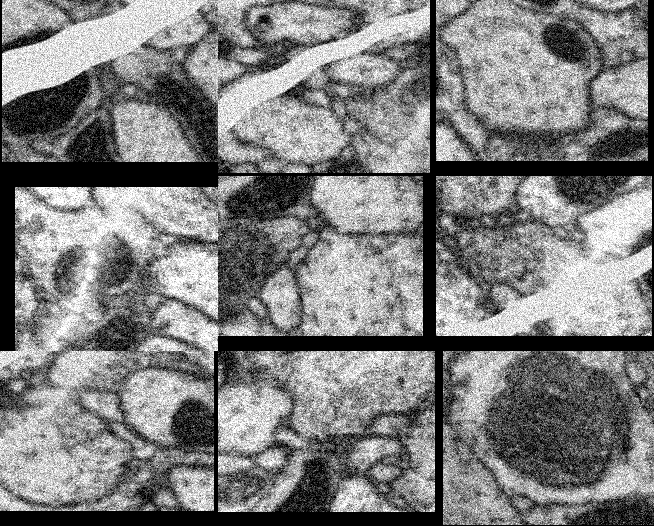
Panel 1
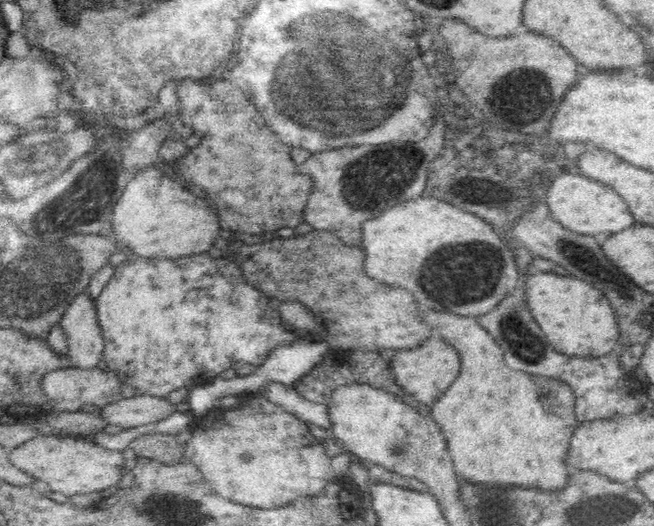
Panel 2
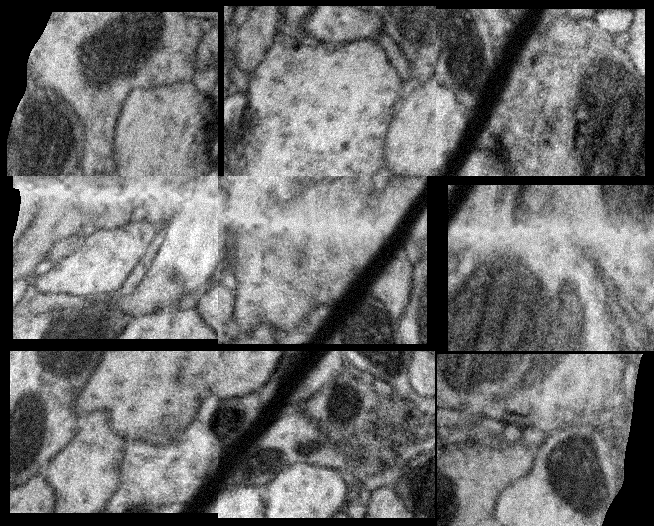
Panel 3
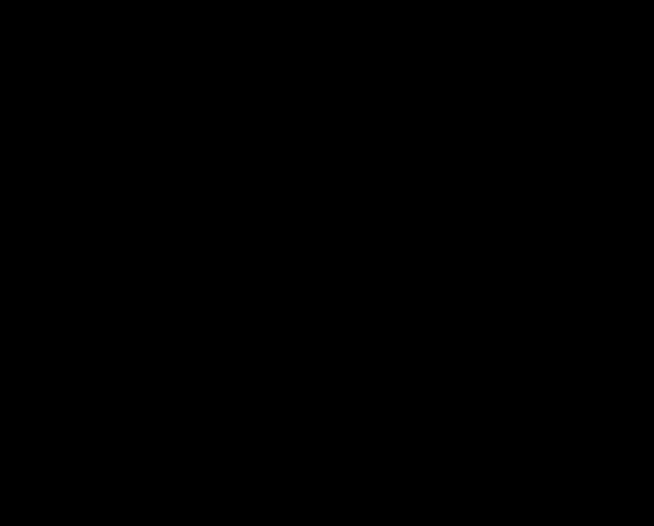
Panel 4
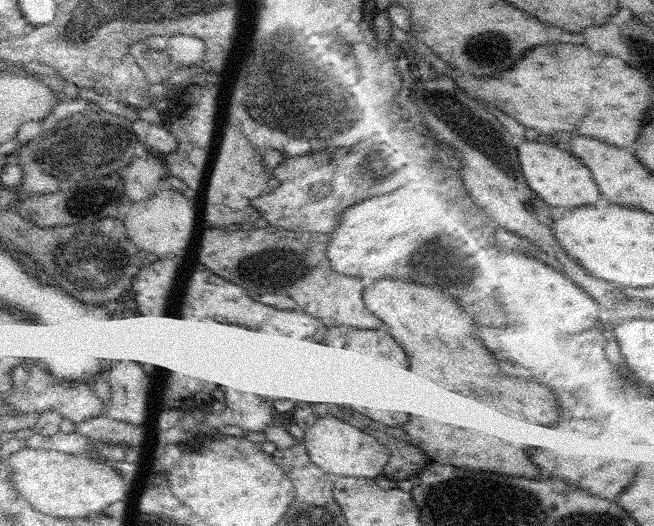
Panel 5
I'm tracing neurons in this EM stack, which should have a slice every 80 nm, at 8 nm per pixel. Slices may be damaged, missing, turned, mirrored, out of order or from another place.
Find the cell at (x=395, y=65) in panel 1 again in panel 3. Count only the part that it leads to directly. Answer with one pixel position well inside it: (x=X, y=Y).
(x=254, y=37)

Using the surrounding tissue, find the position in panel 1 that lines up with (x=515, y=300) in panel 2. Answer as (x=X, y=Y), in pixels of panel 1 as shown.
(x=93, y=129)

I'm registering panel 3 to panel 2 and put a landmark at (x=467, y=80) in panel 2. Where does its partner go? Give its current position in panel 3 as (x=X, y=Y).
(x=462, y=459)

